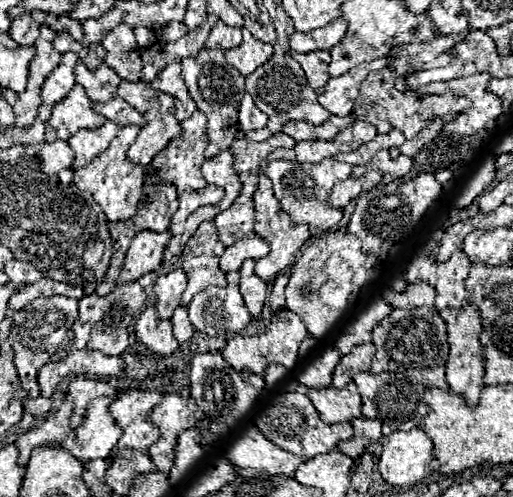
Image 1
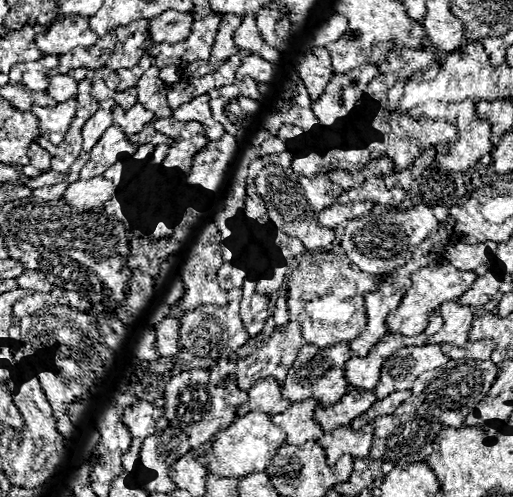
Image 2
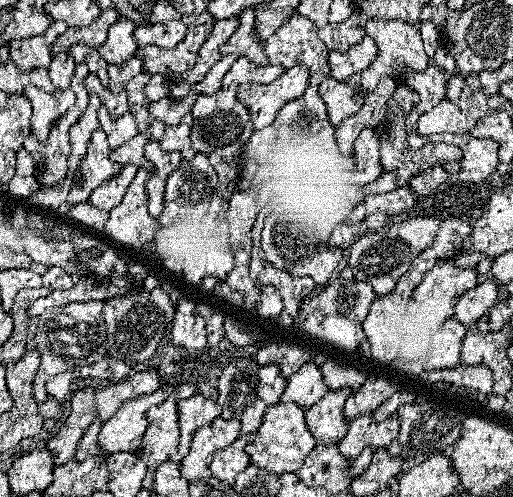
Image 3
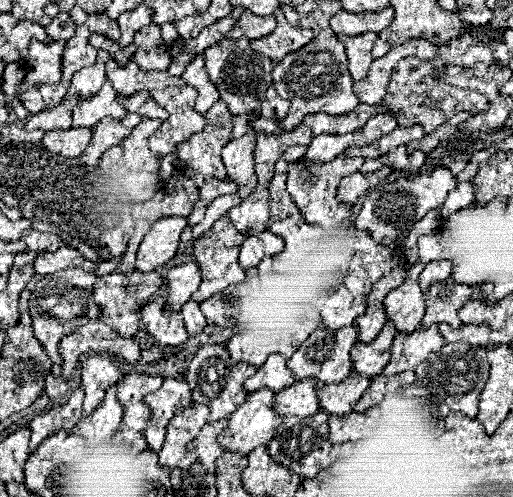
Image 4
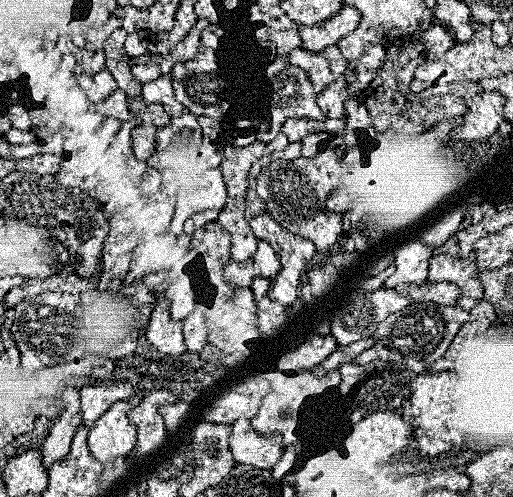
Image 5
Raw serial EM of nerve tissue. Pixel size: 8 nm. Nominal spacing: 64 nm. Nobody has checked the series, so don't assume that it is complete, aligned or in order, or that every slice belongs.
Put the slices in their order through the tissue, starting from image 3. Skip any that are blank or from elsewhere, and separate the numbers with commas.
3, 5, 2, 1, 4

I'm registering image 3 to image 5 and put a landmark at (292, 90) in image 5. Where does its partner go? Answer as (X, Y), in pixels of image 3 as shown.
(315, 123)

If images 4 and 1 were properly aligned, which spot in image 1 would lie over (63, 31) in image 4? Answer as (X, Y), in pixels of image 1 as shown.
(26, 37)

